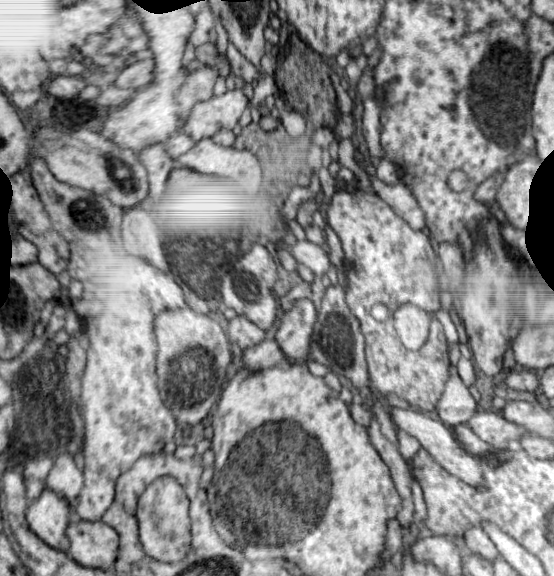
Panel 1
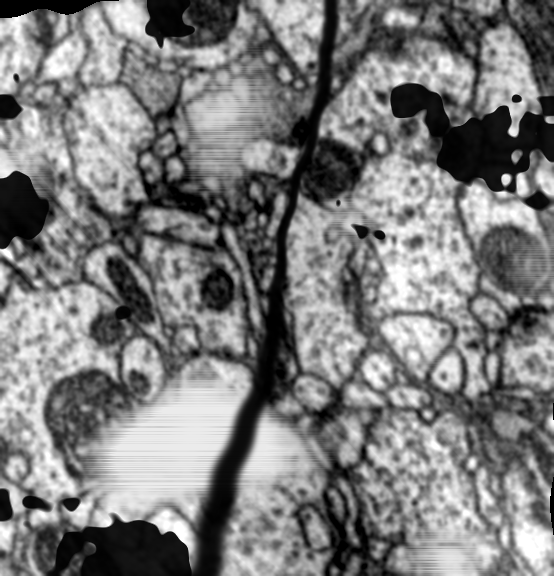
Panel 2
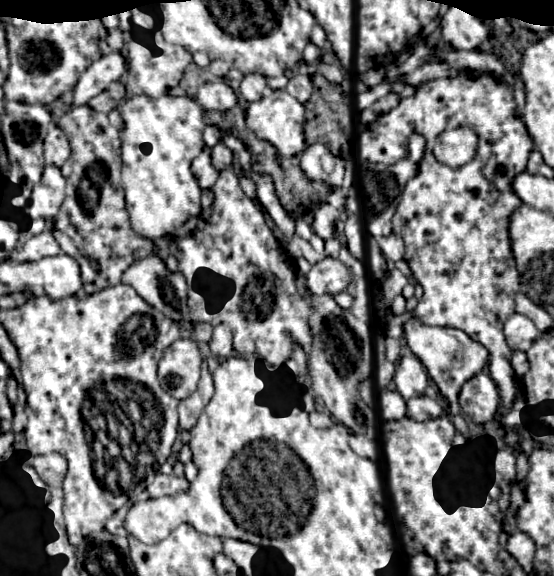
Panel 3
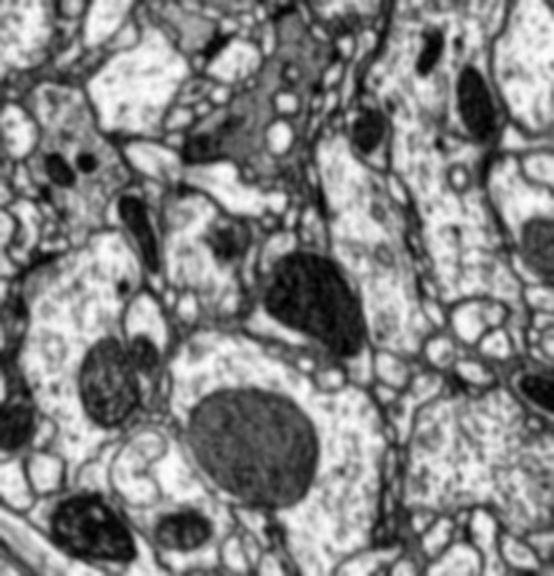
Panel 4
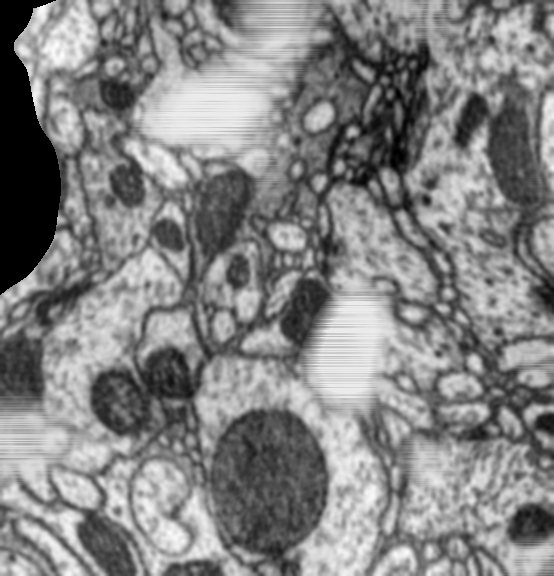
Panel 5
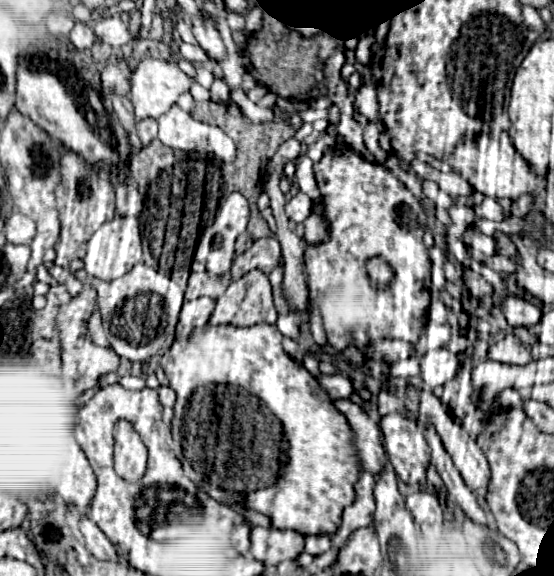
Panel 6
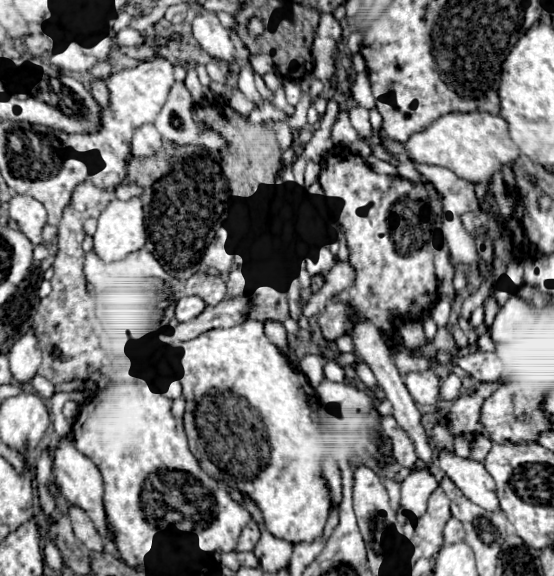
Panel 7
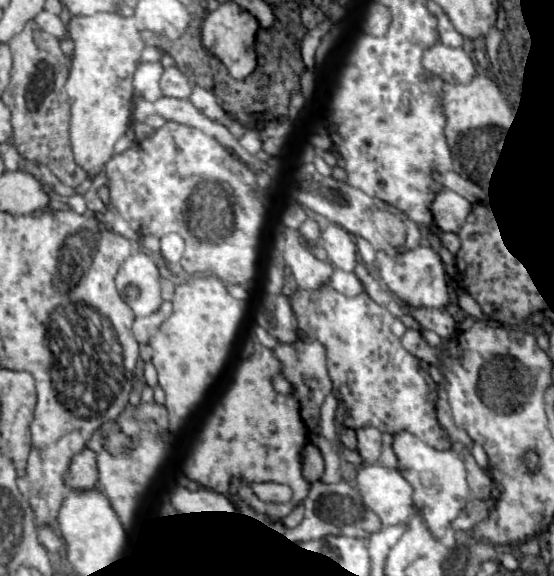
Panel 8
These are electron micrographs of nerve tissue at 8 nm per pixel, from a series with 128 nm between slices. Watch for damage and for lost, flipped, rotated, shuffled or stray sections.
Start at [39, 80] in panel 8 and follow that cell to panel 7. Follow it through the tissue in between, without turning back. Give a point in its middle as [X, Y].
[74, 349]

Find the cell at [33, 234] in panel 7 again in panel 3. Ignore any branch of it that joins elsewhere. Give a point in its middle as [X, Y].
[2, 233]

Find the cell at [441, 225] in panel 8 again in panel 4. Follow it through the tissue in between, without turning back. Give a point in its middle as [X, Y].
[539, 297]

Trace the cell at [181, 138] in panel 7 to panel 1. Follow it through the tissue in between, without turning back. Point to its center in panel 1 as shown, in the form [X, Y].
[239, 165]

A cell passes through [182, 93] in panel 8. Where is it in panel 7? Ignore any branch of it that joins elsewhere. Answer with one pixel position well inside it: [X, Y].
[148, 141]

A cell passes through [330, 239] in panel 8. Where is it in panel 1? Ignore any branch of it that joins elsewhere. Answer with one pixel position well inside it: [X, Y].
[458, 403]

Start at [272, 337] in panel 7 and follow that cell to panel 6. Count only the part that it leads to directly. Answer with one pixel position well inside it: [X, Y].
[250, 300]

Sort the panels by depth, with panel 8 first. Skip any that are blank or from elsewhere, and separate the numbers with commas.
8, 3, 2, 4, 5, 1, 6, 7

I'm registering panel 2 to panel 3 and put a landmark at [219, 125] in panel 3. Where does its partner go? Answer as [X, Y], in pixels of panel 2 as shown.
[168, 121]

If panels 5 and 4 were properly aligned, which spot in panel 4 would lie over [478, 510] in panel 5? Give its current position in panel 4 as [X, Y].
[480, 473]

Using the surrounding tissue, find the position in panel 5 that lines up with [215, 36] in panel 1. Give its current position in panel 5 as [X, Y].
[205, 39]

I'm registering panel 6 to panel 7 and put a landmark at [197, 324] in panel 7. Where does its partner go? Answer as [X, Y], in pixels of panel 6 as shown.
[194, 329]

